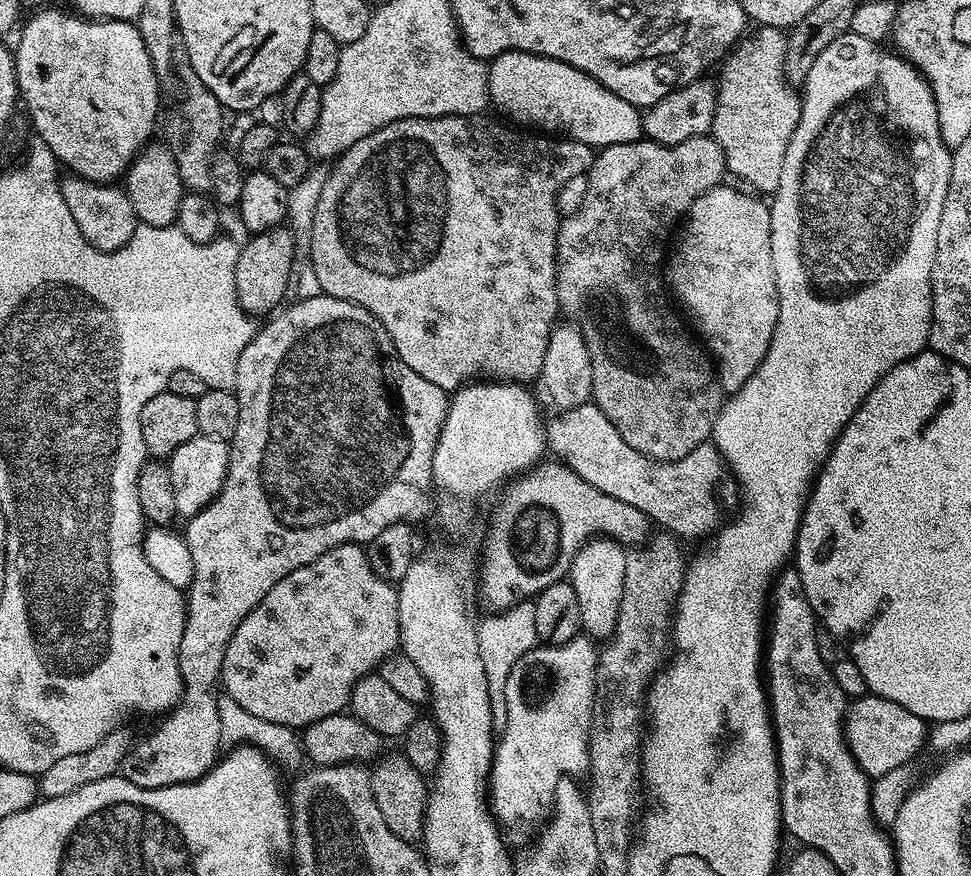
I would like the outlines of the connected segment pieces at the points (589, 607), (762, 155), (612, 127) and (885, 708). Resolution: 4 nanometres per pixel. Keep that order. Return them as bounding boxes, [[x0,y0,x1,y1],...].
[[574,538,626,637],[710,26,802,194],[488,50,642,150],[844,694,926,778]]

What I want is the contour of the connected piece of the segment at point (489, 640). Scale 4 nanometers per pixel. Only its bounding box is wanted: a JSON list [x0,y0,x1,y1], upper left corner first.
[476,601,537,732]

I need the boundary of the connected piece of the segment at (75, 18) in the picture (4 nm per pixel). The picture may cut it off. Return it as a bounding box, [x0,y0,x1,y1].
[14,7,162,184]

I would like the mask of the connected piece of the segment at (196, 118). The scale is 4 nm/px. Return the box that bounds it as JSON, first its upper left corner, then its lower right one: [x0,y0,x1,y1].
[166,58,226,194]

